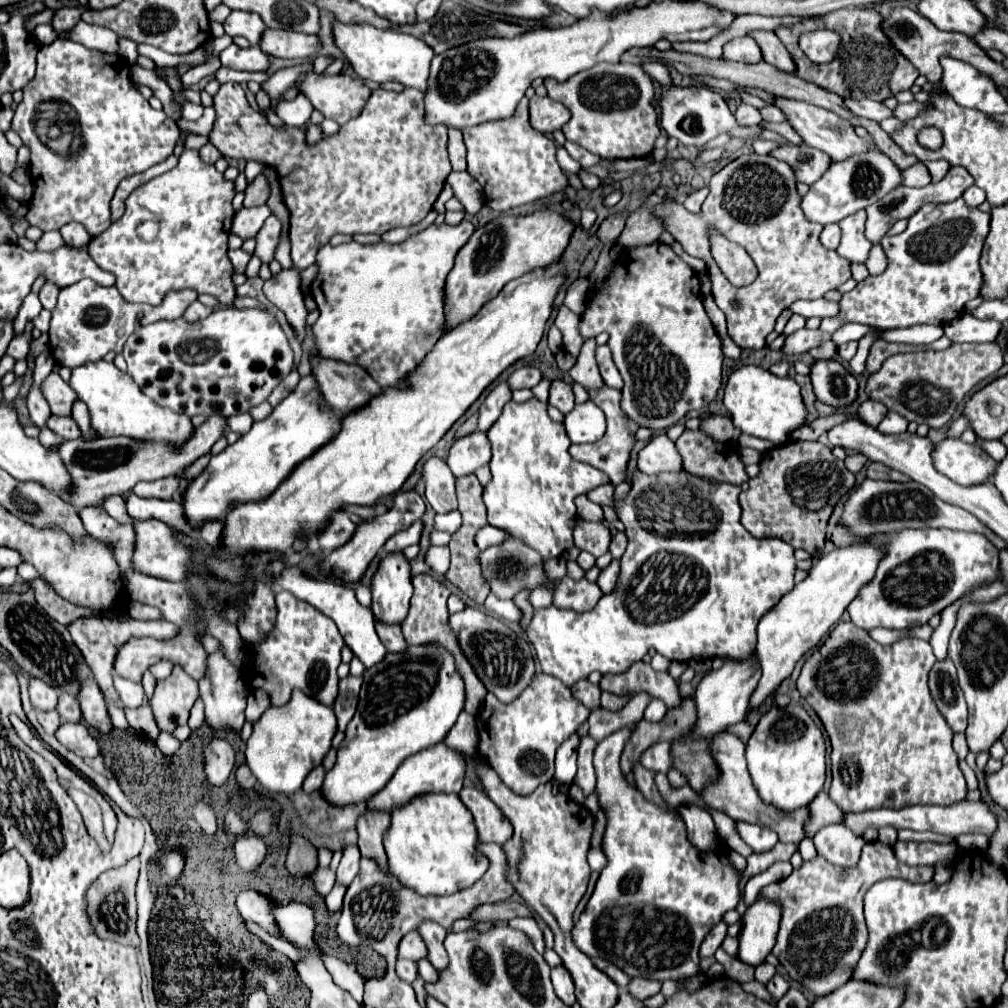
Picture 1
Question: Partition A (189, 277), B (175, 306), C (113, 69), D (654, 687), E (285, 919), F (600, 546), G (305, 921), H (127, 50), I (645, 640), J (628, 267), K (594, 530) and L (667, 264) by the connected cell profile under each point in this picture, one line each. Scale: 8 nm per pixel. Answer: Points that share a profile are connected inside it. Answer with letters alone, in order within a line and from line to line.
A
B
C
D
E G
F K
H
I
J L

